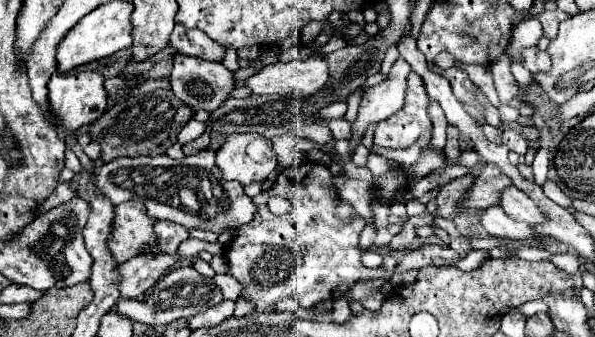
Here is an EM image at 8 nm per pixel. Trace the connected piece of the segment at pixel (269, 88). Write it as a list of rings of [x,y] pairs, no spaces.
[[[309,57],[307,61],[273,63],[257,71],[245,81],[245,87],[255,95],[293,93],[297,97],[309,97],[327,83],[329,69],[325,59]]]

